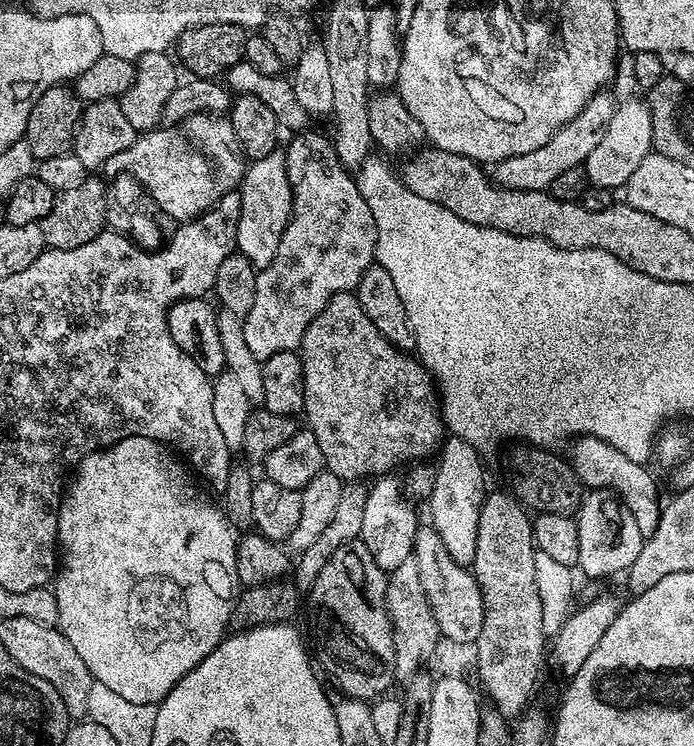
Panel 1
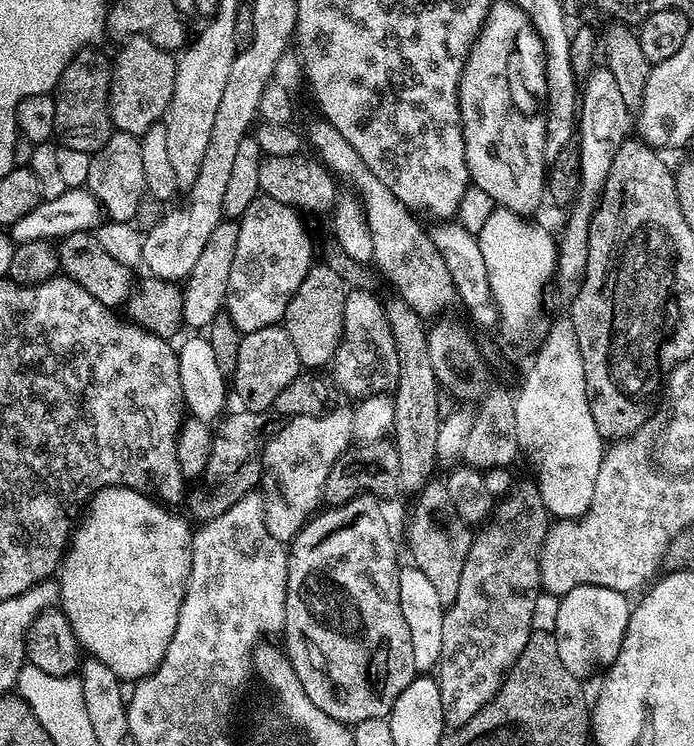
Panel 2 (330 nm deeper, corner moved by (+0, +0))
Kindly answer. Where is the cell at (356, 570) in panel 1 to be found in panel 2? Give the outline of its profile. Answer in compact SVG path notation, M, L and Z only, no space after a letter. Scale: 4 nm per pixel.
M371 494L356 496L350 502L329 507L328 512L321 511L313 515L312 519L304 525L300 533L290 541L288 553L288 585L286 586L286 614L282 635L282 647L288 654L288 661L292 669L298 674L298 682L302 682L302 690L330 718L334 718L339 724L353 725L362 722L362 718L387 718L391 714L391 708L402 690L410 685L418 676L414 666L414 650L410 647L410 629L406 627L406 618L402 618L402 602L398 598L398 574L401 561L396 561L396 544L392 541L392 532L388 529L388 520L380 509L381 501Z

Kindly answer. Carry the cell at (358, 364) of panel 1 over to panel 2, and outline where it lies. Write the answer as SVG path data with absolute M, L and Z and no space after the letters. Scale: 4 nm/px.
M322 262L313 263L312 268L302 278L302 286L292 295L292 301L286 306L282 326L290 334L290 342L294 342L294 350L298 350L301 365L308 370L320 370L331 365L336 354L336 347L342 338L344 311L346 310L346 286L330 266Z

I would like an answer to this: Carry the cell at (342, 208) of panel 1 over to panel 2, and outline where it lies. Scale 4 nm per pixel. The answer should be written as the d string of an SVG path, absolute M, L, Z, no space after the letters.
M261 194L238 218L238 246L230 266L230 282L226 282L224 308L241 334L280 324L292 295L313 266L312 236L296 212L293 205Z

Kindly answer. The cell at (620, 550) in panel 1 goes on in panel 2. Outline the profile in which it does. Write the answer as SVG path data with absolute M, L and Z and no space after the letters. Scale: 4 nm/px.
M589 584L575 587L561 597L553 636L558 642L559 658L570 674L586 680L596 670L601 671L612 664L629 624L632 604L628 600L623 592Z

